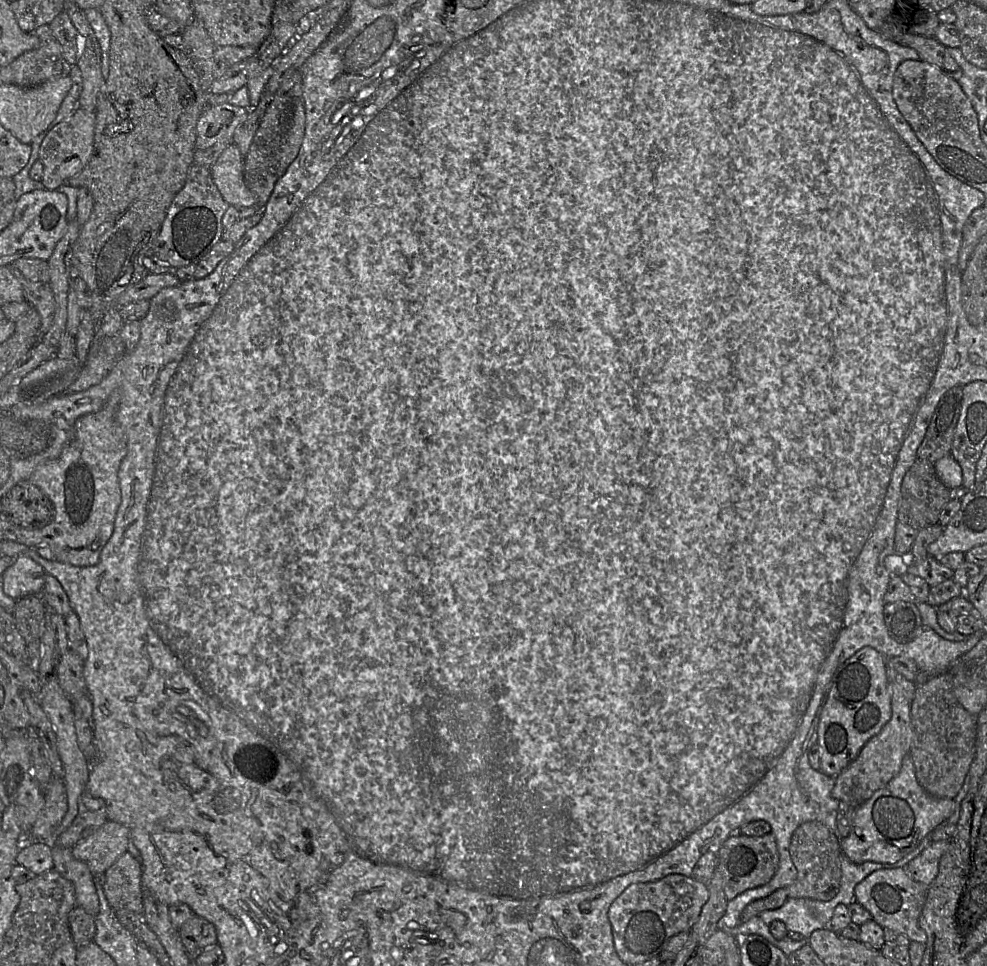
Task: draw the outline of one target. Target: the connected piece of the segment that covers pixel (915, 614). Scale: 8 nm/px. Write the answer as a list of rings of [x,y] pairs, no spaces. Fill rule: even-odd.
[[[913,602],[885,603],[884,620],[890,636],[900,643],[913,640],[923,627],[919,609]]]

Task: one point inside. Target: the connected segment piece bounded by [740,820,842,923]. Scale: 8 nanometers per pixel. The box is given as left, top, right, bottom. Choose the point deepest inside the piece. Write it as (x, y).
(815, 850)

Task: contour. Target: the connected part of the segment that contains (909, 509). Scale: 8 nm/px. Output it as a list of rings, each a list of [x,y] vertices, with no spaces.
[[[917,457],[902,482],[898,521],[917,530],[939,523],[942,509],[951,500],[934,464]]]

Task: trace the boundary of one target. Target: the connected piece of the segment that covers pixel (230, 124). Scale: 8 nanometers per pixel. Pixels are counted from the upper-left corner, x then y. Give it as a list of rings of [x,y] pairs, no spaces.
[[[224,103],[208,107],[196,126],[195,148],[207,150],[220,140],[232,139],[239,125],[248,119],[248,109]]]

